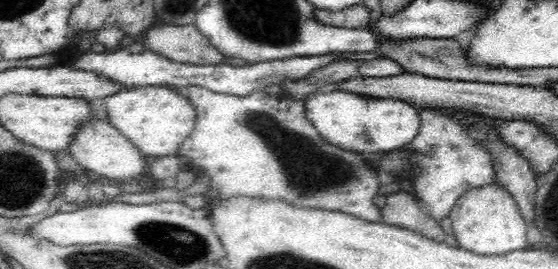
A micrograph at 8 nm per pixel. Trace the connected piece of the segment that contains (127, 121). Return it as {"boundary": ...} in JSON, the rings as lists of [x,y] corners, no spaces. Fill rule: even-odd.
{"boundary":[[[166,85],[136,86],[122,89],[116,94],[104,97],[100,102],[106,107],[107,118],[128,140],[140,151],[142,156],[168,156],[176,155],[180,145],[190,136],[196,124],[197,114],[192,101],[186,94],[177,93],[168,89]]]}

